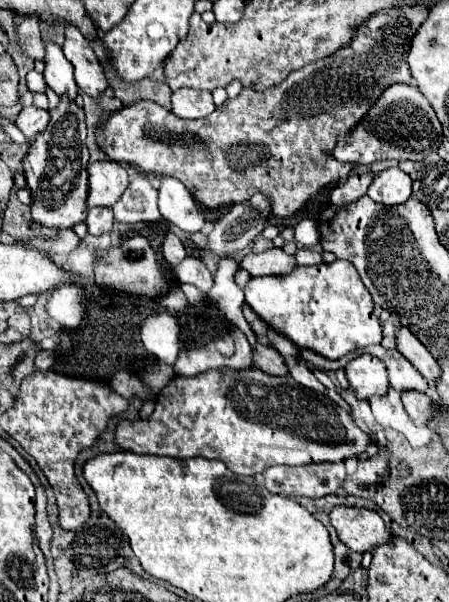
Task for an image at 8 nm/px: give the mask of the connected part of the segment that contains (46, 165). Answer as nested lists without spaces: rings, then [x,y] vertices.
[[[59,103],[51,113],[49,127],[29,147],[23,159],[23,173],[27,177],[33,205],[31,217],[47,227],[73,227],[85,221],[87,215],[87,161],[89,151],[85,145],[85,115],[75,103]]]

